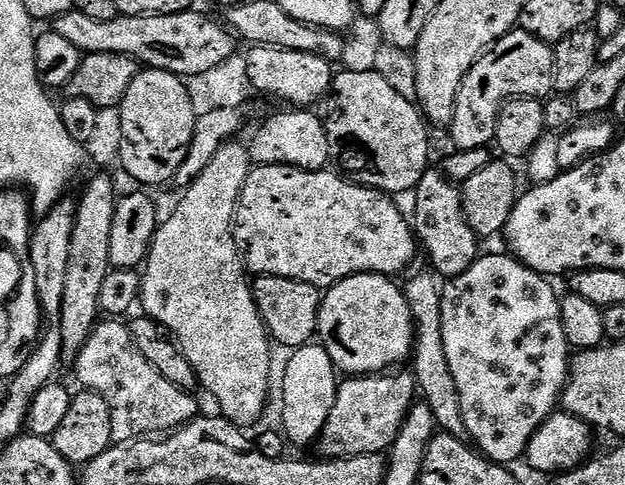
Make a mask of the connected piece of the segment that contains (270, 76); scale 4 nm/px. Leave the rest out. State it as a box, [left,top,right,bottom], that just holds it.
[246,45,332,107]

